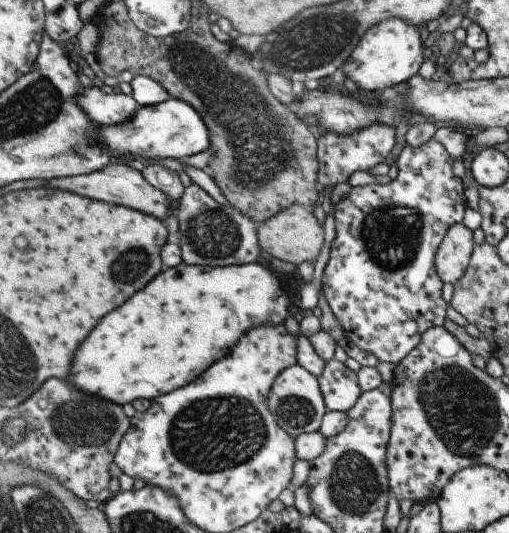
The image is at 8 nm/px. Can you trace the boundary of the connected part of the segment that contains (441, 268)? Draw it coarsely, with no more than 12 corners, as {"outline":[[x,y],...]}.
{"outline":[[447,228],[434,255],[442,283],[457,281],[470,260],[472,231]]}

